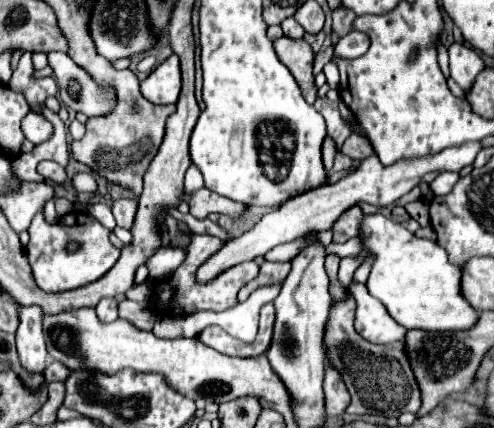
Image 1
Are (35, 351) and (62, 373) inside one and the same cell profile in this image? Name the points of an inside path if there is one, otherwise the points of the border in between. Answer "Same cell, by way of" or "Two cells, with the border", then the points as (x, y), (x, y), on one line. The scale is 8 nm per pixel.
Two cells, with the border (42, 374), (44, 368), (46, 368), (46, 366), (52, 360)

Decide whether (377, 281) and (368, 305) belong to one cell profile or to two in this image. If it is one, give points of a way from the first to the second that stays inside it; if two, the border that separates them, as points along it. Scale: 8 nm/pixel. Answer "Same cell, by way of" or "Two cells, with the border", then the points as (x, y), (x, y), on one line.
Two cells, with the border (365, 284), (369, 294), (380, 300), (386, 307), (388, 314), (398, 324), (407, 329)

